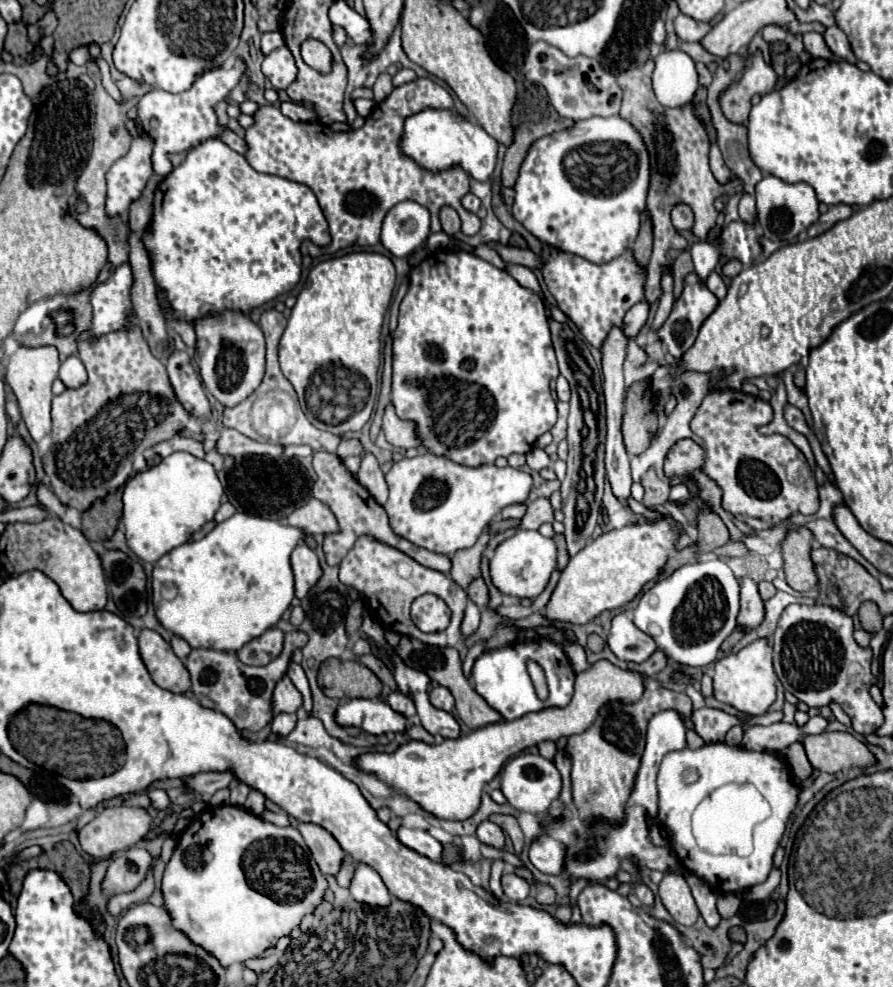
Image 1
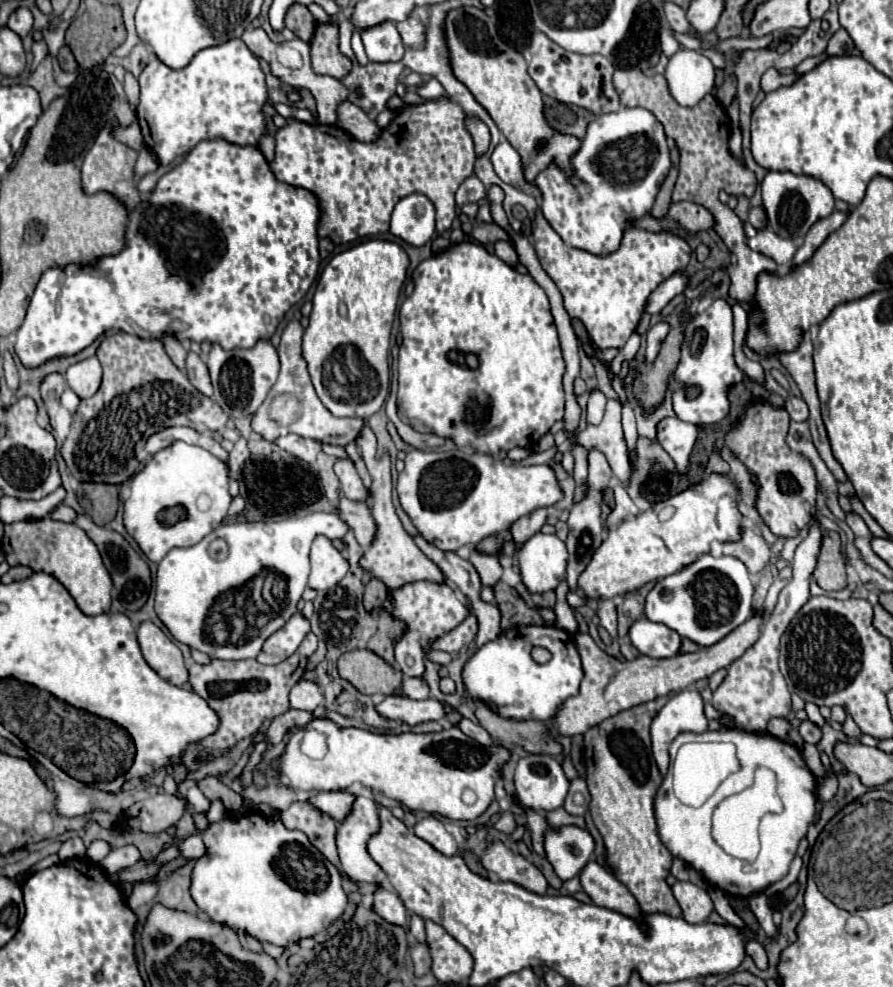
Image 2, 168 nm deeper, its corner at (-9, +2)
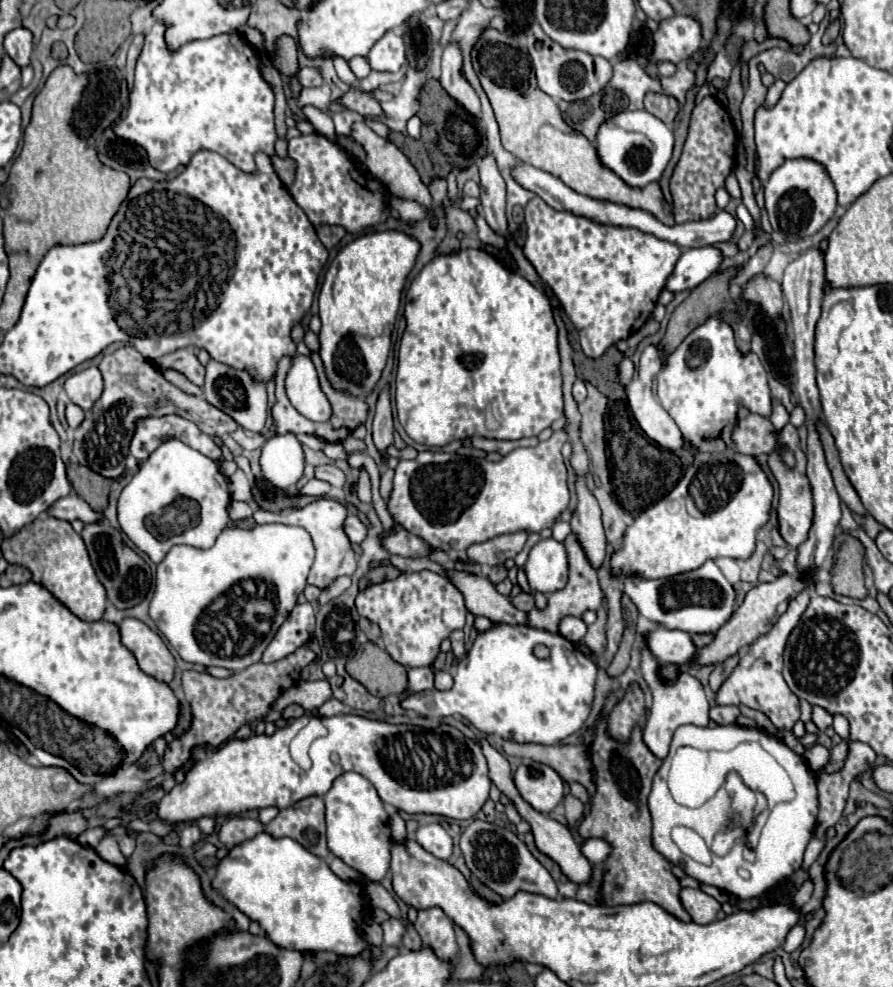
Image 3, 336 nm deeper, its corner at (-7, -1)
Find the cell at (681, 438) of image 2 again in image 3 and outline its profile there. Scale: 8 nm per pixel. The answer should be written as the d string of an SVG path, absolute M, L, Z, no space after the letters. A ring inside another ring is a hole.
M648 345L648 347L644 349L644 353L642 353L640 369L638 369L638 375L636 375L634 383L630 383L630 385L626 387L628 405L630 405L630 409L632 409L632 413L634 413L636 421L638 421L638 425L642 427L642 431L644 431L652 441L656 441L656 443L658 443L660 447L664 447L664 449L676 451L676 449L680 449L680 447L684 445L684 441L682 441L682 437L680 437L680 429L676 429L676 423L672 421L672 417L666 413L666 409L658 403L658 399L656 399L654 393L652 393L652 379L654 379L654 375L660 371L660 365L662 365L662 361L660 361L658 349L656 349L654 345Z

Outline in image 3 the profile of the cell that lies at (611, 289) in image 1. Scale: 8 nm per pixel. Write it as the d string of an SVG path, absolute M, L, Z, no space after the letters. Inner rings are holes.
M542 197L524 207L528 241L522 251L540 279L556 293L578 329L586 357L598 359L620 339L636 333L652 315L666 279L674 271L680 249L634 227L596 223L584 215L552 209Z

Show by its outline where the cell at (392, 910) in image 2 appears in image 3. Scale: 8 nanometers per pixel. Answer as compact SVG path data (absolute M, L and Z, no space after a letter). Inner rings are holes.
M388 919L382 923L382 929L384 929L384 945L386 947L396 947L400 945L402 941L402 935L404 935L404 925L398 921L398 919Z

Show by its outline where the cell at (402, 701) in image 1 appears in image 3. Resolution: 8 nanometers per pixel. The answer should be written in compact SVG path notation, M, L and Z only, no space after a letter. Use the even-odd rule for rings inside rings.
M412 667L412 669L408 669L408 689L410 691L434 689L434 671L432 671L432 667Z

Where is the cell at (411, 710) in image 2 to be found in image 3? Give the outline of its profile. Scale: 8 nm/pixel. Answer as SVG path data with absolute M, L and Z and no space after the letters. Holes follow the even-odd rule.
M494 623L492 629L478 633L474 645L464 655L460 665L456 667L454 687L450 691L426 689L414 695L408 695L402 701L404 709L414 709L424 717L444 717L444 715L460 715L468 719L476 729L486 735L498 735L516 743L540 743L540 745L556 745L562 739L576 733L590 715L590 707L594 701L594 683L596 683L596 663L584 655L572 641L564 639L558 633L534 629L530 625L506 625ZM542 643L550 649L548 661L540 661L534 655L534 647Z

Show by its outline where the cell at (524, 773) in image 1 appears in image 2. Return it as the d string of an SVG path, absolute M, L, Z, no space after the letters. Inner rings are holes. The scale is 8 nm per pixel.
M530 754L516 764L514 786L520 802L536 812L556 810L568 794L568 778L558 760L548 754Z

